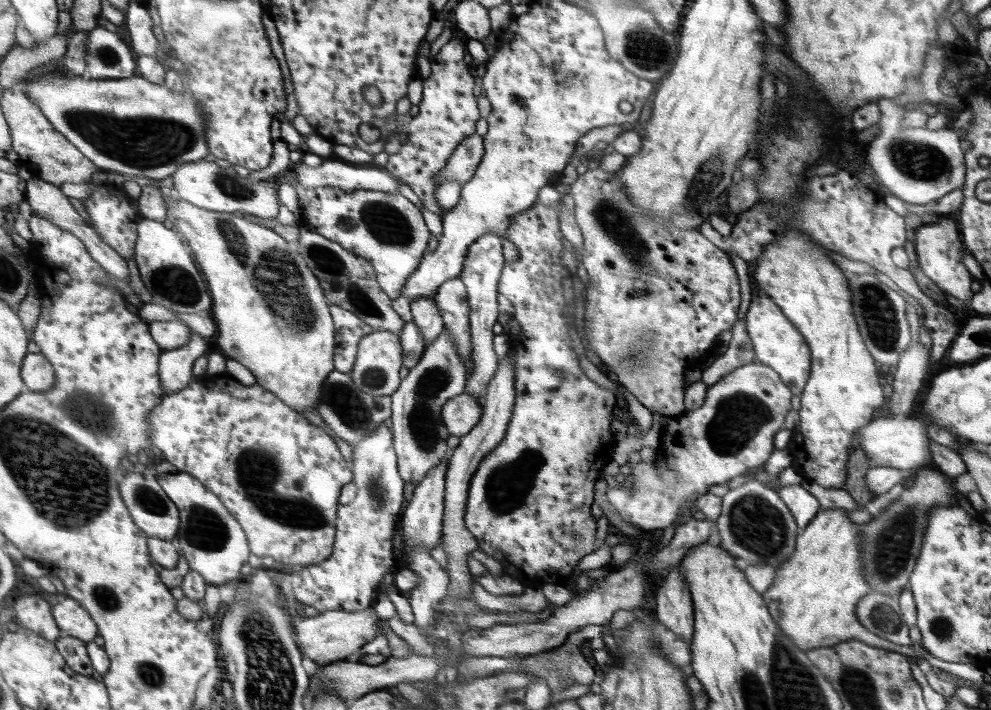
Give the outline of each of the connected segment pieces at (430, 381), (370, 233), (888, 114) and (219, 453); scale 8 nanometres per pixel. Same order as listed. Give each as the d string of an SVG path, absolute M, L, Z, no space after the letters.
M444 327L438 338L425 348L418 364L409 369L397 392L392 395L393 445L397 454L397 467L407 483L419 483L441 464L448 452L448 446L442 440L451 435L445 424L442 424L442 408L446 401L465 393L469 380L468 365L461 360L454 344L456 336Z
M322 186L308 188L302 195L306 227L369 260L383 292L392 300L398 298L409 276L420 266L430 240L431 232L420 210L397 192L361 189L346 193L336 186Z
M881 98L877 104L881 114L877 122L880 132L875 134L872 144L868 144L865 158L889 195L910 204L926 205L964 187L967 165L965 151L960 148L962 130L950 127L940 130L908 128L903 119L909 108L898 106L886 98Z
M193 382L184 391L166 396L162 405L152 414L152 426L154 426L153 444L158 452L164 454L165 459L175 465L179 472L186 471L192 476L198 477L212 492L222 497L230 512L234 513L236 519L242 524L242 529L249 537L250 548L258 557L272 556L275 563L274 568L281 569L284 564L300 564L301 566L311 566L320 564L333 554L333 544L336 542L337 532L337 511L340 508L340 496L342 486L348 484L353 479L353 471L350 464L344 460L342 454L336 446L336 441L331 438L327 428L313 426L297 410L290 408L280 397L274 396L269 389L262 388L261 385L238 384L230 382L224 388L218 386L206 386L200 382Z

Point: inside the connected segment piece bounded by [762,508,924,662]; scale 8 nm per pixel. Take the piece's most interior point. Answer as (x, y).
(813, 597)

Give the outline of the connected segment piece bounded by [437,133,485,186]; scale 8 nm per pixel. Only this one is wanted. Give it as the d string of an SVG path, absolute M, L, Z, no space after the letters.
M476 133L471 134L450 155L449 162L439 172L440 179L437 184L442 184L443 180L456 181L461 186L466 184L476 172L484 153L485 143L483 137Z

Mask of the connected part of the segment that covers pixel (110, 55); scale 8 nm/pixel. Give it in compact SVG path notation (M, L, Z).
M105 26L89 31L87 68L83 76L88 80L129 79L138 74L136 52L118 33Z

